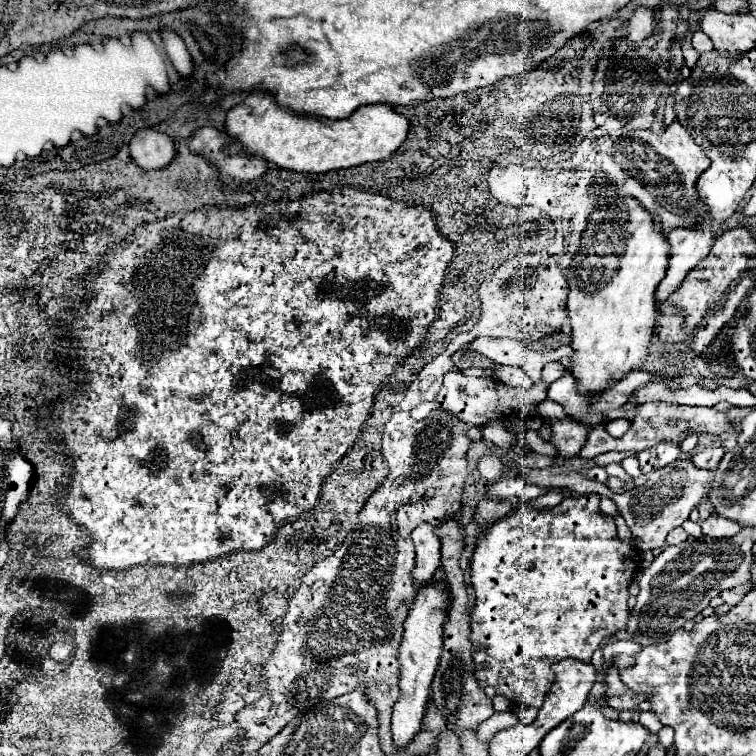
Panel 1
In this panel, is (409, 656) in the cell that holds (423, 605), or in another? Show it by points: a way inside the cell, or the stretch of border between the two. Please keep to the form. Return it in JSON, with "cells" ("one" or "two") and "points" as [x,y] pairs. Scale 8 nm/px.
{"cells":"one","points":[[406,654]]}

